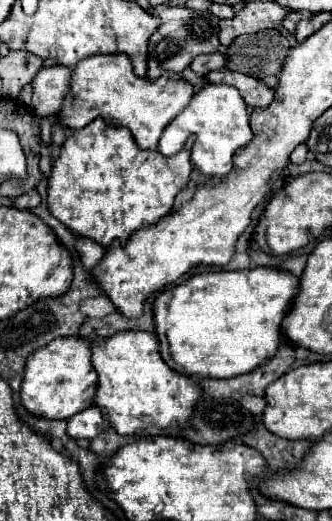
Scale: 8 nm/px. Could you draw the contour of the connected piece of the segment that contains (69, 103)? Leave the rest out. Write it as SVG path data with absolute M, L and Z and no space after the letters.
M90 55L72 69L70 91L56 117L58 117L60 125L64 125L68 129L82 129L96 117L102 117L112 127L128 127L140 149L156 149L162 131L166 129L170 119L174 119L174 115L178 115L190 103L192 95L194 95L192 85L188 81L180 79L178 73L162 75L156 81L148 81L148 79L140 79L134 75L132 63L126 59L126 55Z

